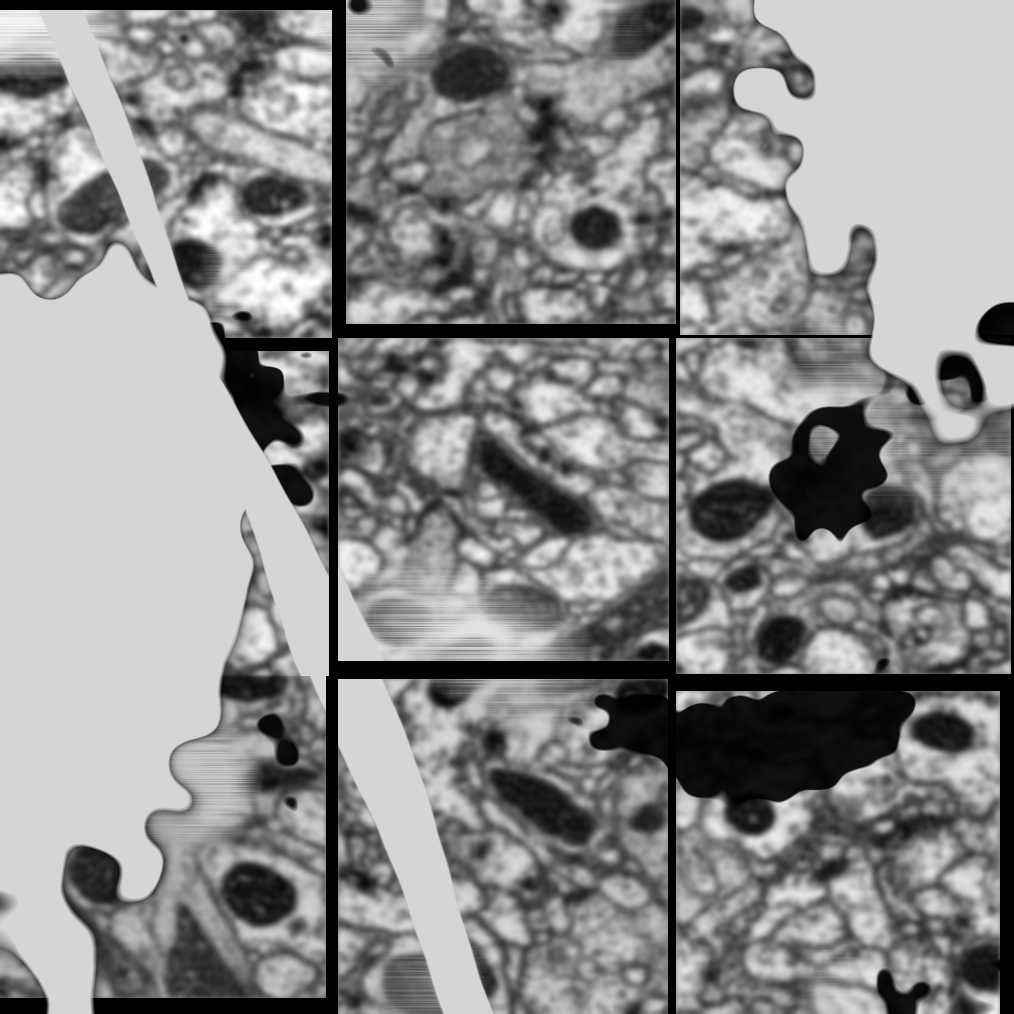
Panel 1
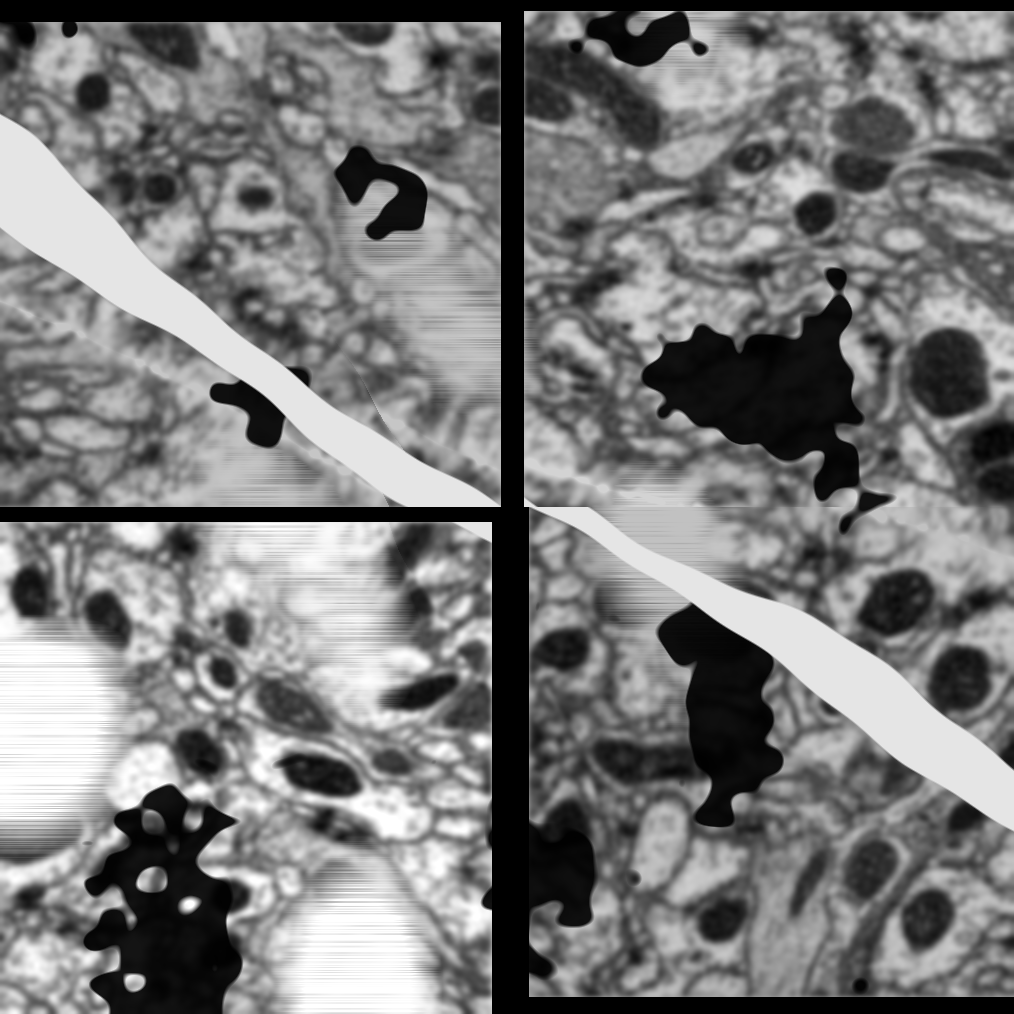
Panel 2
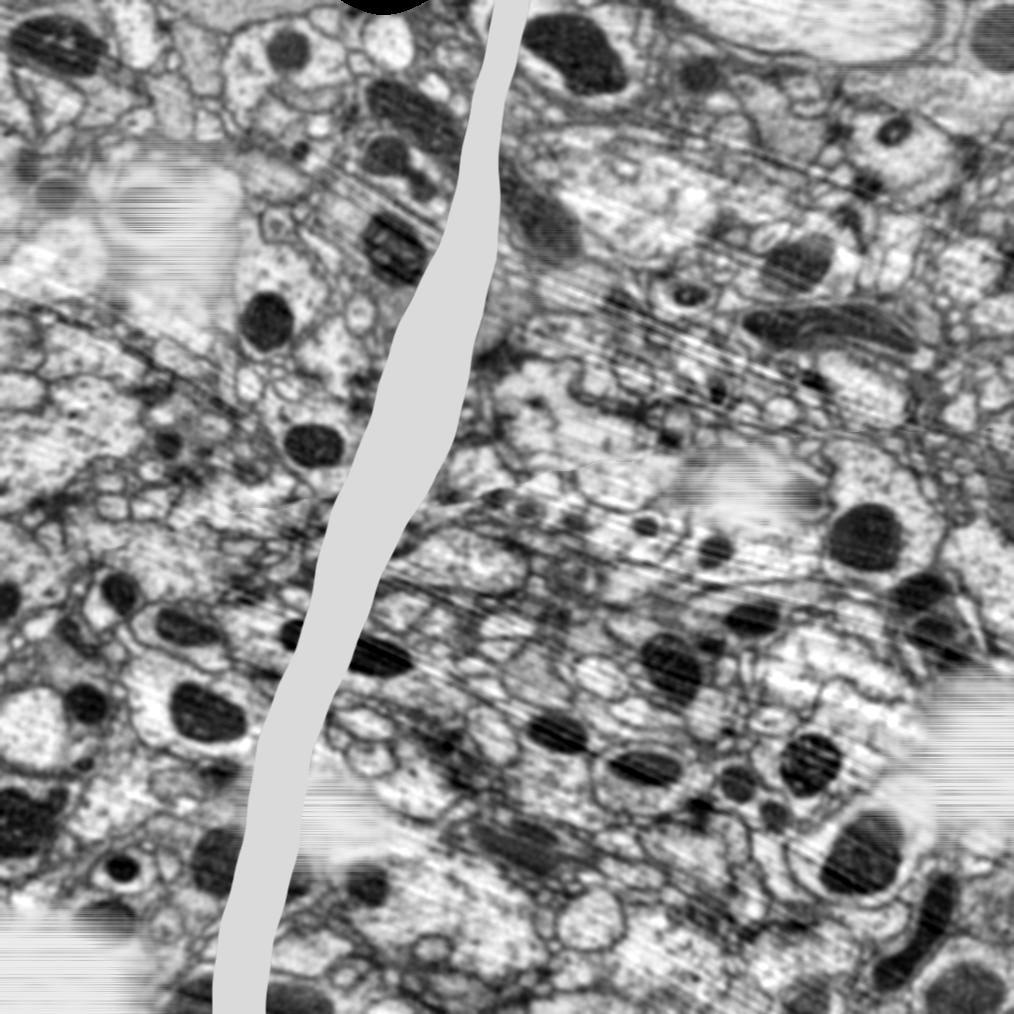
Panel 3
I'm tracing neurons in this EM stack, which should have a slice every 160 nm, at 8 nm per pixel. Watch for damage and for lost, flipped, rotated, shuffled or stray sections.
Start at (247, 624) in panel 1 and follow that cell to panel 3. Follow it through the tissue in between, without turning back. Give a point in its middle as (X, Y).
(638, 711)

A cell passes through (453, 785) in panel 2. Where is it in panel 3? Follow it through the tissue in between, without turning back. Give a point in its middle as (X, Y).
(368, 759)

